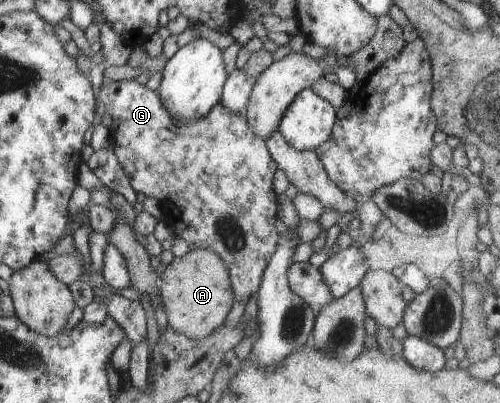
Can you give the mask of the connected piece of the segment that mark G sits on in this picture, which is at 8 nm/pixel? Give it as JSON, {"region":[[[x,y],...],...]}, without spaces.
{"region":[[[105,79],[101,88],[96,114],[101,118],[110,115],[113,119],[113,149],[133,190],[159,200],[167,209],[177,211],[177,225],[171,225],[174,234],[180,236],[190,250],[211,249],[219,253],[229,269],[235,301],[247,304],[249,297],[257,294],[280,237],[275,228],[275,220],[278,219],[277,193],[273,185],[278,168],[267,150],[266,140],[251,131],[251,125],[247,123],[247,117],[243,113],[231,113],[221,105],[221,101],[213,105],[205,117],[181,123],[175,121],[163,107],[157,91],[148,89],[136,79]]]}

